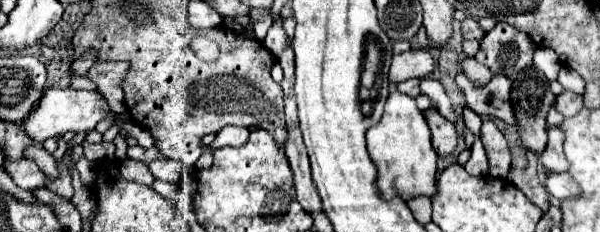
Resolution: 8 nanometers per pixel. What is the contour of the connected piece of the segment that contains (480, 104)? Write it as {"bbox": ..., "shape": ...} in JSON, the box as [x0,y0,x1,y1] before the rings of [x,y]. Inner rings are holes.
{"bbox":[455,73,516,125],"shape":[[[459,73],[455,80],[468,99],[468,107],[476,111],[480,117],[494,115],[505,123],[516,125],[510,97],[512,81],[506,76],[495,74],[490,83],[486,83],[484,87],[475,87],[462,73]]]}

